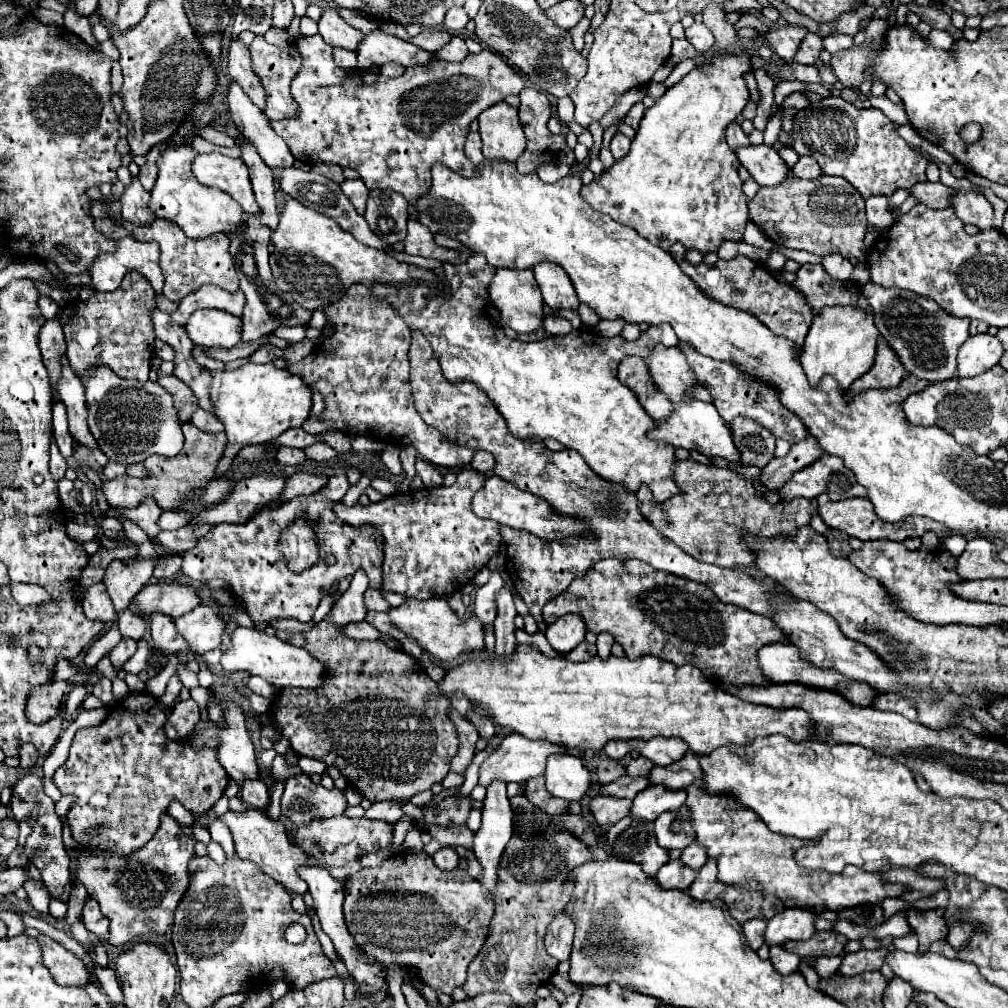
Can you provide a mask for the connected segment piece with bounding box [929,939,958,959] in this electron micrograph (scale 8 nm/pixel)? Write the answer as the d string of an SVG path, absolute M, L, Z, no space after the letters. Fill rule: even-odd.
M940 939L933 942L929 948L929 951L935 953L935 950L937 950L937 953L950 959L958 959L957 951L948 944L946 939Z

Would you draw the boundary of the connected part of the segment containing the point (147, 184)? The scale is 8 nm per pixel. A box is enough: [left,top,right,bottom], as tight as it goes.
[138,145,160,191]

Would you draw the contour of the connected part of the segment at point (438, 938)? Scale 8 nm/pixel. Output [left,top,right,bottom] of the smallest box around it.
[346,851,494,995]

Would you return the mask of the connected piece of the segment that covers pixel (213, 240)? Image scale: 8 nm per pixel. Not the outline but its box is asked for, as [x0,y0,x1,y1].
[110,217,238,301]

